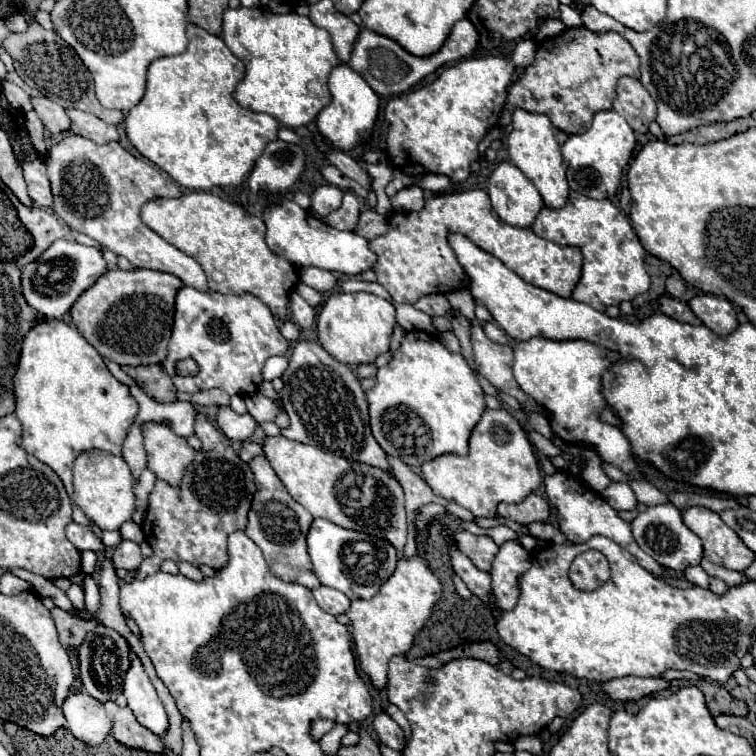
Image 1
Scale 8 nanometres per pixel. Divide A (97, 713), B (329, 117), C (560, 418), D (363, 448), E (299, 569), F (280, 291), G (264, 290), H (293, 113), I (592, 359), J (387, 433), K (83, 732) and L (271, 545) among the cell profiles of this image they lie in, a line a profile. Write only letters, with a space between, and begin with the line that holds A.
A K
B
C I
D
E L
F G
H
J

